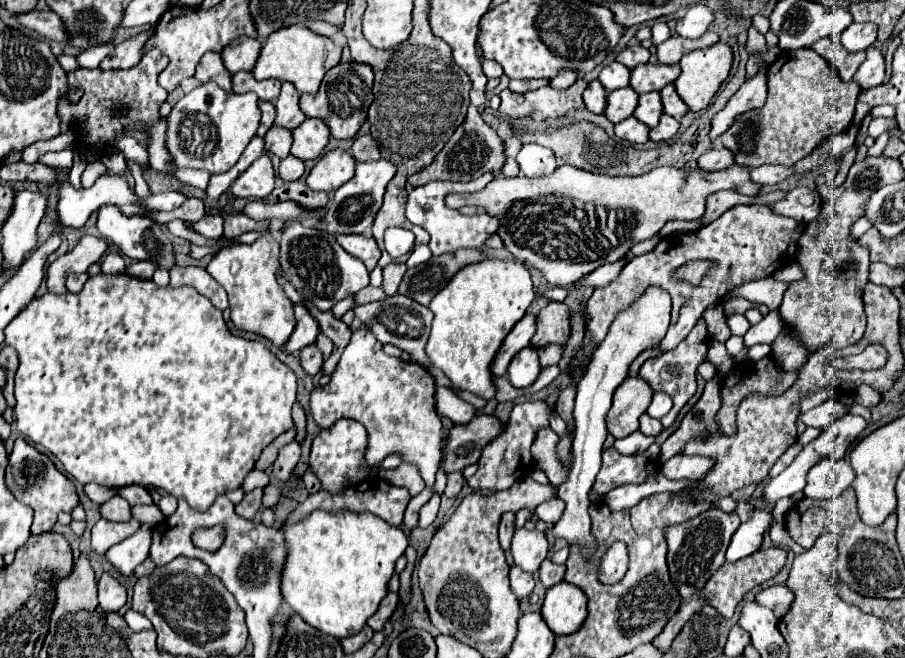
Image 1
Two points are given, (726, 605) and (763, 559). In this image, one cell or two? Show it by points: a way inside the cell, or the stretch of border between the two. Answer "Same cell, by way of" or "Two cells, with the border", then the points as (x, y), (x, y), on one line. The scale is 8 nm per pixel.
Same cell, by way of (729, 578)

